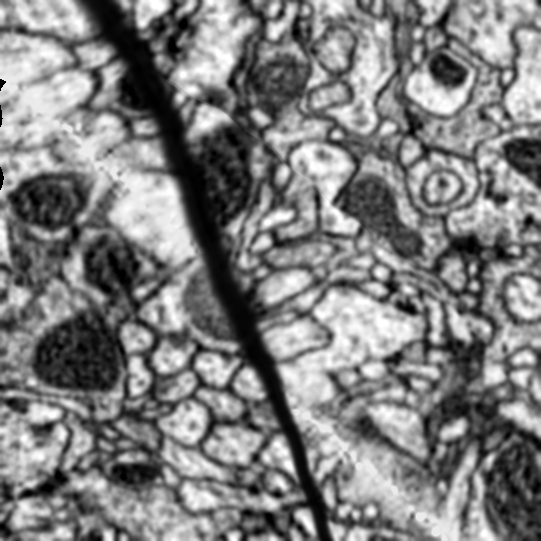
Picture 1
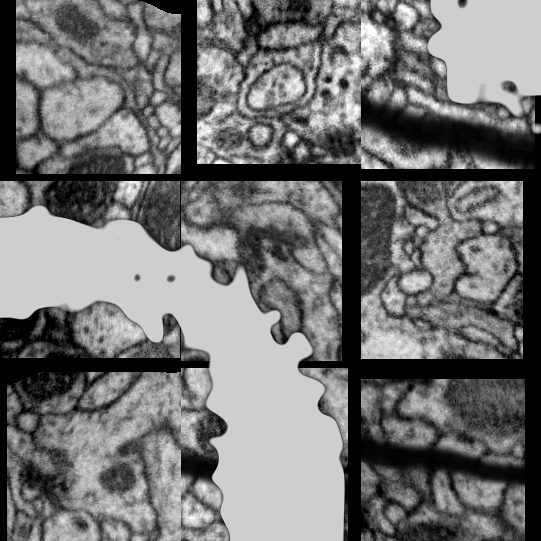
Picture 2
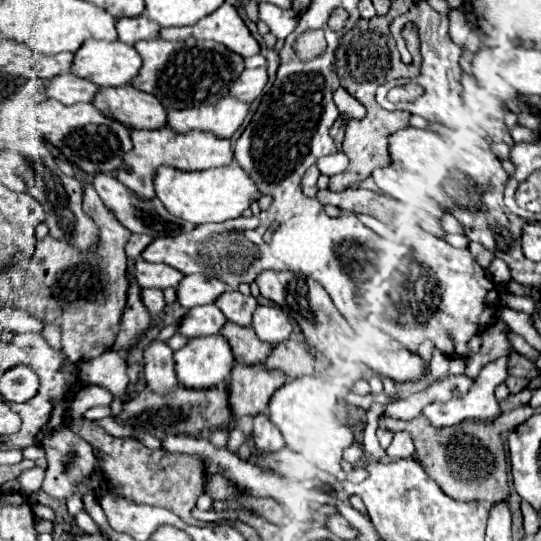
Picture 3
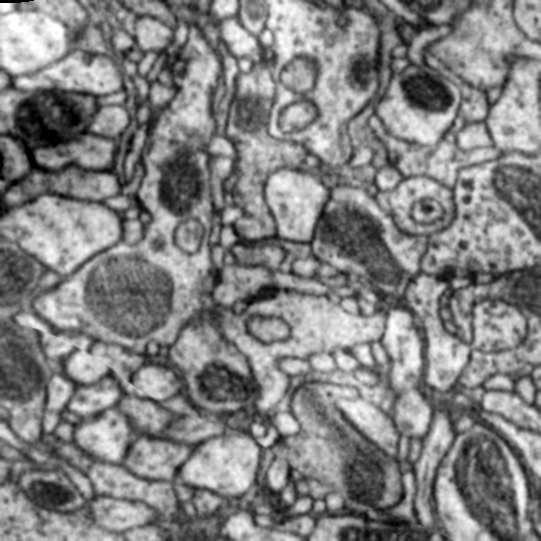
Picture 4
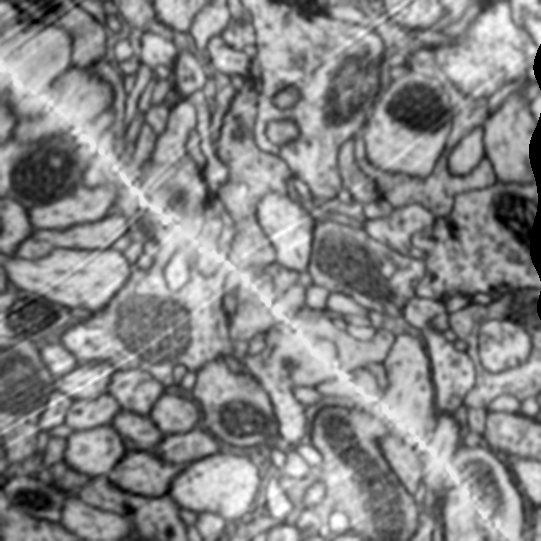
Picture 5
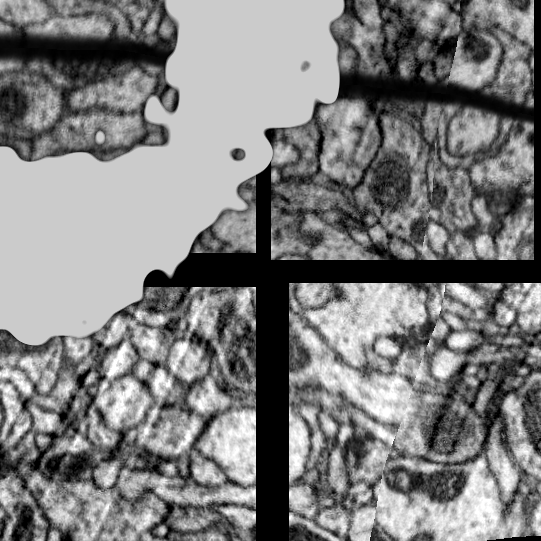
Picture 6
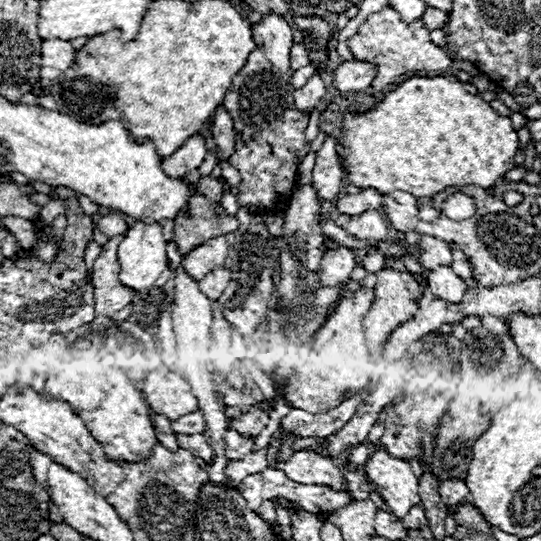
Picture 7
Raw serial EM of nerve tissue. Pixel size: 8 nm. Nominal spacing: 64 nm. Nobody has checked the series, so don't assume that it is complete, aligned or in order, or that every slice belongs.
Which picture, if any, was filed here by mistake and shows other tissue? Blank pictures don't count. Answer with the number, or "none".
7

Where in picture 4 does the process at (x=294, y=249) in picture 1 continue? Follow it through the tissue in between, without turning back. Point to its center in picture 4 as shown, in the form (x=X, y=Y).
(x=273, y=256)

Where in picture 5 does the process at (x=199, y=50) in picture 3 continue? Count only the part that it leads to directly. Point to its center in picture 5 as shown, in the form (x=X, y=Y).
(x=35, y=177)

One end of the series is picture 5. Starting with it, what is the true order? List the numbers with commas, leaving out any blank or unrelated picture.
5, 4, 1, 6, 2, 3

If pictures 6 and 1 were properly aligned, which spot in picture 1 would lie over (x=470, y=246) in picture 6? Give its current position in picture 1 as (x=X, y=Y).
(x=460, y=291)

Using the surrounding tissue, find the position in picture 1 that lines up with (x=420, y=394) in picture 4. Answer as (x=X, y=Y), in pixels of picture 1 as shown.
(x=467, y=399)

